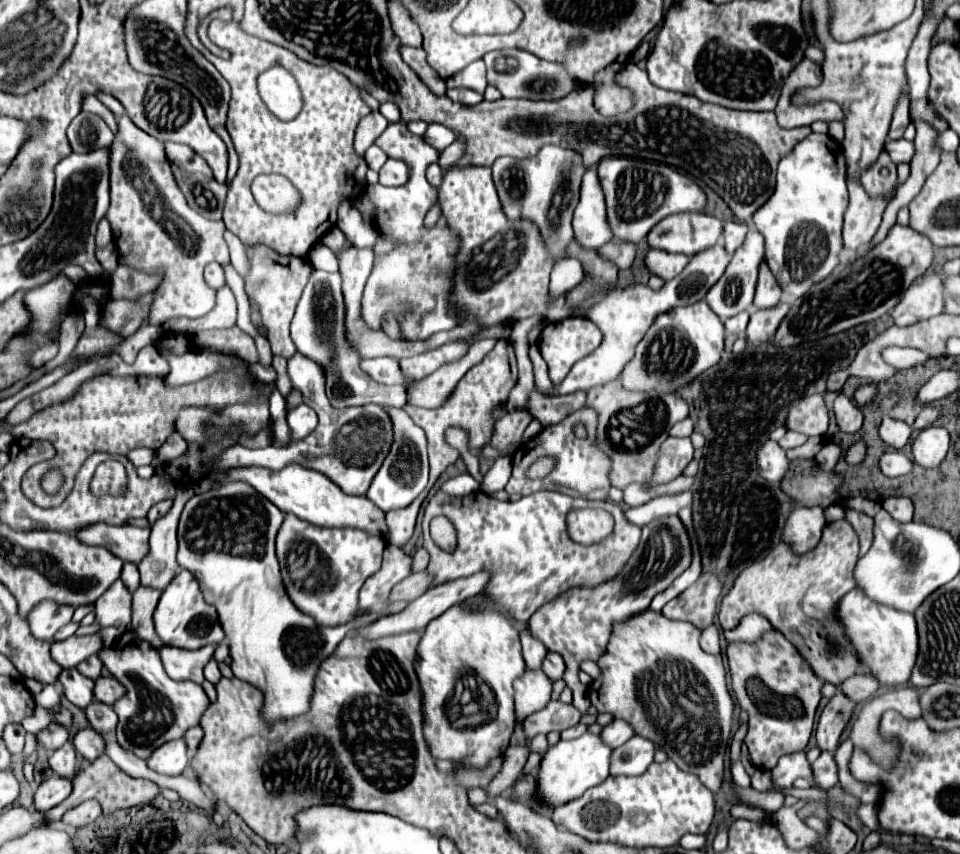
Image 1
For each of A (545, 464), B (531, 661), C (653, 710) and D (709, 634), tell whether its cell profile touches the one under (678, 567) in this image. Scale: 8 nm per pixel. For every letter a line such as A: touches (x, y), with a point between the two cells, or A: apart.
A: apart
B: touches (536, 638)
C: touches (613, 629)
D: apart

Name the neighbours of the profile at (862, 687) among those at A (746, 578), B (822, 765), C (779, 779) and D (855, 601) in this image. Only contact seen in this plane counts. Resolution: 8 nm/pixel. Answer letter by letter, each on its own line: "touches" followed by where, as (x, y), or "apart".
A: touches (848, 677)
B: apart
C: apart
D: touches (875, 677)

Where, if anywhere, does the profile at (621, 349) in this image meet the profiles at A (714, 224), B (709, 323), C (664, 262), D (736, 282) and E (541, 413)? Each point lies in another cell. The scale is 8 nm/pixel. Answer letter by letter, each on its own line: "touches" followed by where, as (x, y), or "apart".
A: touches (705, 248)
B: touches (650, 326)
C: touches (679, 272)
D: touches (719, 278)
E: touches (566, 394)

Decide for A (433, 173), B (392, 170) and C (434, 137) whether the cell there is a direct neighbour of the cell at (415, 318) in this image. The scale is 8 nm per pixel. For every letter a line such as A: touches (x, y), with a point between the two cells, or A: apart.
A: touches (426, 177)
B: touches (407, 173)
C: touches (430, 145)

